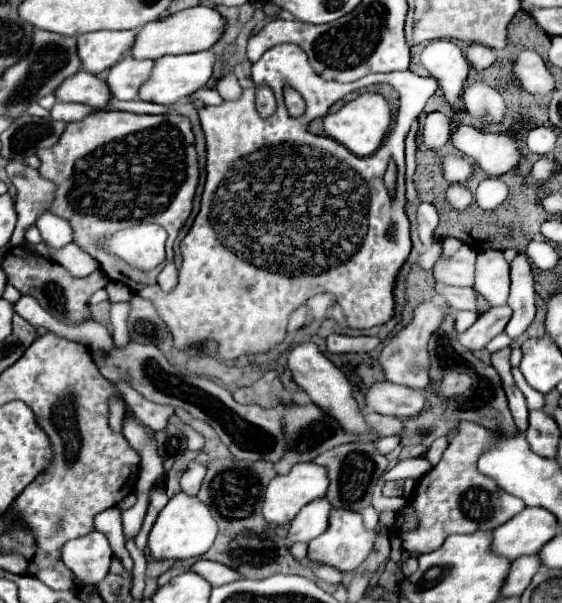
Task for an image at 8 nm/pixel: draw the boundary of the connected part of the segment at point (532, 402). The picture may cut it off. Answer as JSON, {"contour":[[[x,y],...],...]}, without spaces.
{"contour":[[[512,369],[512,375],[514,375],[514,381],[516,381],[516,387],[524,393],[526,397],[526,403],[528,403],[528,409],[530,411],[544,411],[544,395],[536,389],[532,389],[526,379],[520,375],[518,369]]]}

